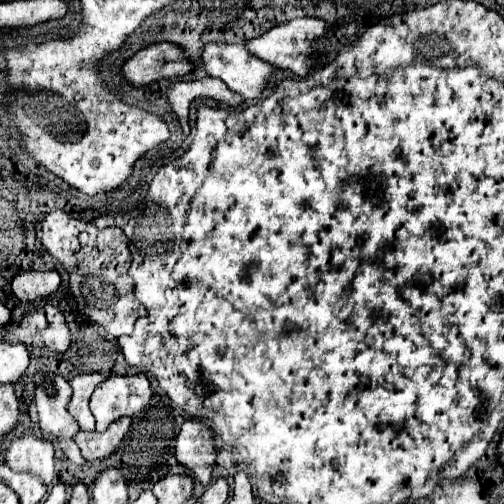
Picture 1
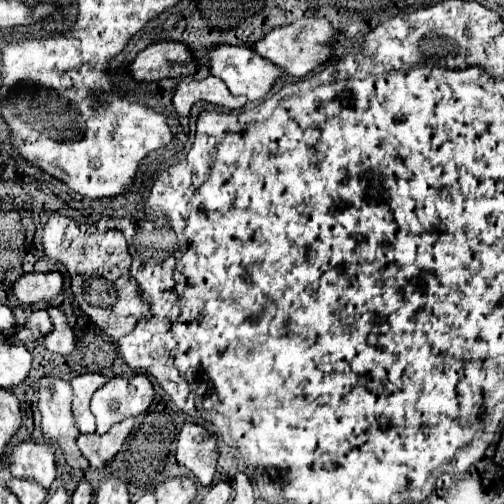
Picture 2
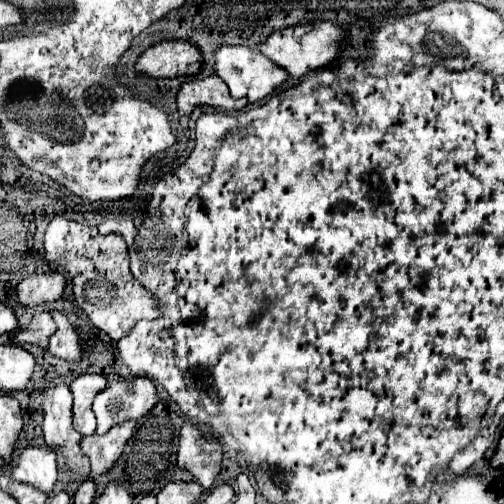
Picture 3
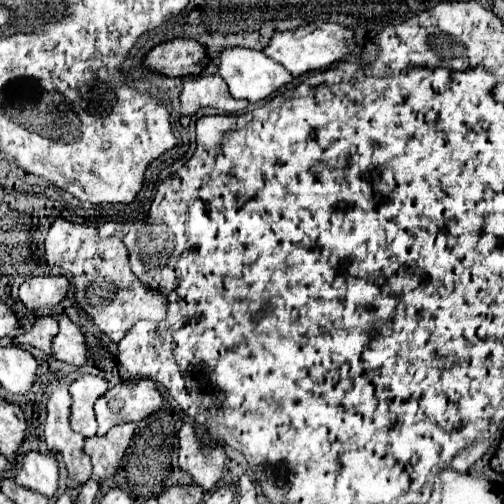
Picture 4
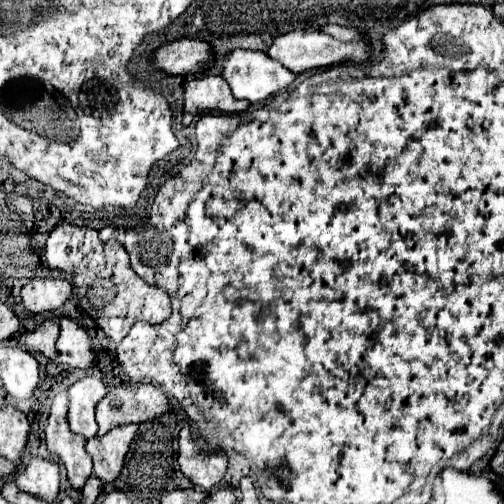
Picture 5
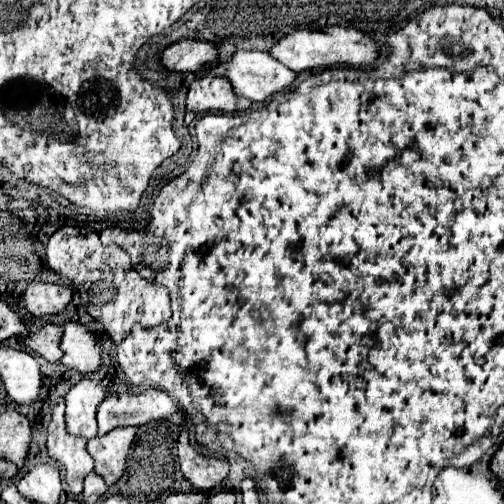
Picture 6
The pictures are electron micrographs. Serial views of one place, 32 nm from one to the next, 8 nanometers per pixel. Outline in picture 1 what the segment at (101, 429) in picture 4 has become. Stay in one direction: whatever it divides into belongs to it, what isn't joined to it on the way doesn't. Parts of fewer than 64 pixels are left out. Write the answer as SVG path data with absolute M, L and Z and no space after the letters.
M144 374L110 376L92 394L90 410L96 418L96 430L104 432L110 422L122 416L140 414L152 398L150 382Z

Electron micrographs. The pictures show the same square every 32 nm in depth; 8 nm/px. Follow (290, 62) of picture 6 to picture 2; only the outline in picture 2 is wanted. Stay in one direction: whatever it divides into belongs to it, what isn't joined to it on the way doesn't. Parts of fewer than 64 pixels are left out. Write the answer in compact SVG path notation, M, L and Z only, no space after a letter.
M300 18L292 24L270 30L264 38L250 44L250 48L256 50L256 54L270 60L272 64L276 64L280 70L284 70L296 78L304 78L310 70L314 70L316 66L320 66L322 62L326 62L332 56L330 42L336 36L336 32L338 30L334 30L332 24L324 18Z

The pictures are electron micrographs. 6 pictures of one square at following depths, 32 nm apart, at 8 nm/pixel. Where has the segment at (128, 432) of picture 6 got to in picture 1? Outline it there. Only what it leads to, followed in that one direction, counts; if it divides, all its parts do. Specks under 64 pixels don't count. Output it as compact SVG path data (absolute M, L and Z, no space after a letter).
M120 418L120 420L112 422L106 432L96 432L96 430L94 432L84 432L84 430L80 430L74 436L74 440L80 446L82 456L92 464L92 462L98 462L100 458L112 454L118 448L120 440L128 432L130 422L132 422L130 418Z

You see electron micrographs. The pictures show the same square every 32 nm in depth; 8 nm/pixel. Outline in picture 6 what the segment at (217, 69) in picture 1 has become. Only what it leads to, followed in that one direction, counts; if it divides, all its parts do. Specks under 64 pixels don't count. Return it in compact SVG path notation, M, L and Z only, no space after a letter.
M238 50L228 62L226 78L232 84L236 96L248 98L252 102L262 102L290 86L296 78L296 72L288 70L268 52Z

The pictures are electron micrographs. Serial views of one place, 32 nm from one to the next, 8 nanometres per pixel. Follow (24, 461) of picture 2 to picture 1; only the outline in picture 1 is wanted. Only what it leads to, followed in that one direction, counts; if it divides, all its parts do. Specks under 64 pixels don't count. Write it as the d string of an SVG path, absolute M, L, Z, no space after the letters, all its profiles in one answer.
M24 432L12 440L4 452L4 460L16 472L38 474L44 484L54 480L54 444L36 438L32 432Z

